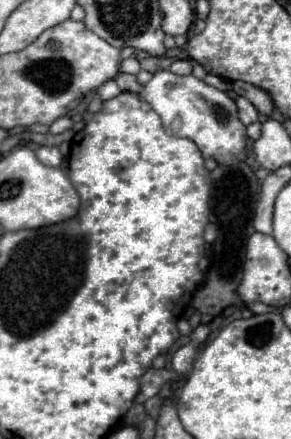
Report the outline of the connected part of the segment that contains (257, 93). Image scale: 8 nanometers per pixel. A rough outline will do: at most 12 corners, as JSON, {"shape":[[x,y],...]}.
{"shape":[[248,82],[232,84],[238,96],[248,98],[260,114],[270,116],[272,98]]}

